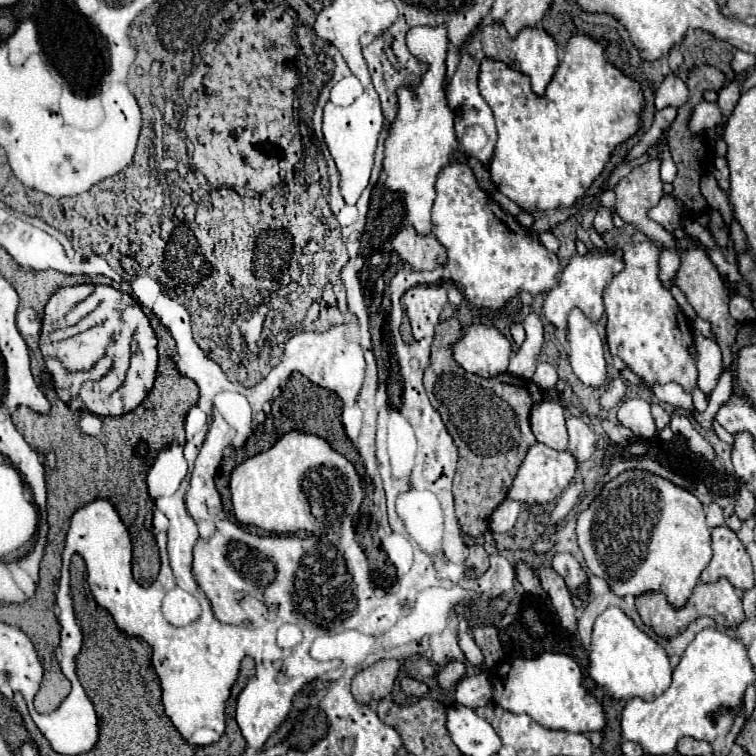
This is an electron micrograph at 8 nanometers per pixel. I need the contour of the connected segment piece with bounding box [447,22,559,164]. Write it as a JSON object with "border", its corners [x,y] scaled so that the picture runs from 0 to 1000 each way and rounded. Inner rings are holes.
{"border":[[[649,29],[649,32],[631,34],[626,40],[626,45],[618,50],[618,56],[607,63],[607,85],[604,85],[604,93],[602,93],[599,103],[597,103],[597,108],[591,111],[591,132],[594,132],[599,146],[610,146],[610,151],[604,153],[604,161],[602,161],[604,177],[612,177],[612,172],[620,169],[620,167],[636,167],[642,172],[647,185],[644,185],[642,196],[631,201],[631,209],[639,217],[647,217],[647,212],[652,206],[655,188],[657,188],[657,172],[655,172],[655,164],[652,164],[652,148],[649,148],[649,143],[644,140],[644,135],[639,132],[639,127],[634,124],[634,116],[631,116],[634,82],[642,74],[673,82],[673,87],[700,98],[702,101],[702,111],[705,111],[705,122],[710,122],[710,124],[718,124],[724,108],[729,106],[729,101],[731,101],[731,95],[737,90],[739,77],[737,77],[737,56],[724,40],[710,37],[710,34],[692,37],[689,45],[676,50],[663,29]]]}

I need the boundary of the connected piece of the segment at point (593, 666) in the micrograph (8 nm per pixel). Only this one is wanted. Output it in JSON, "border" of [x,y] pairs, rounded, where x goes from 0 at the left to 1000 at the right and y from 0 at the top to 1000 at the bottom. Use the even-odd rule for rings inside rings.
{"border":[[[803,804],[784,828],[784,860],[779,865],[779,894],[816,926],[848,921],[864,926],[888,905],[888,870],[869,847],[856,841],[821,804]]]}

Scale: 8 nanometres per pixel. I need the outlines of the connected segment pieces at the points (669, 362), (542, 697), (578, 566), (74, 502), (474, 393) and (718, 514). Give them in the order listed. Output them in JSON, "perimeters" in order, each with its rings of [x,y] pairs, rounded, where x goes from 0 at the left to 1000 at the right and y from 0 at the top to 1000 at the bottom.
{"perimeters":[[[[856,317],[824,336],[827,354],[798,384],[803,415],[803,458],[848,500],[848,513],[896,505],[909,521],[922,513],[922,460],[914,423],[901,413],[888,386],[872,370],[874,328]]],[[[718,862],[708,870],[681,870],[649,889],[649,905],[655,929],[660,934],[681,944],[700,944],[721,963],[745,963],[774,971],[798,966],[803,958],[795,929],[776,910],[771,910],[769,884],[750,865]]],[[[737,730],[729,738],[729,749],[747,765],[750,778],[755,783],[766,783],[771,788],[771,794],[776,794],[776,783],[771,780],[771,770],[779,765],[779,759],[774,759],[771,746],[753,730]]],[[[197,407],[189,410],[210,450],[210,487],[202,516],[179,542],[163,550],[135,552],[136,569],[128,577],[112,577],[104,569],[104,545],[97,545],[83,529],[73,529],[62,548],[25,537],[15,553],[30,579],[41,577],[36,587],[60,603],[65,701],[89,701],[97,677],[120,661],[147,661],[176,714],[176,762],[187,775],[197,775],[210,759],[210,728],[201,705],[205,667],[194,653],[192,630],[210,595],[229,585],[245,587],[245,550],[250,540],[261,534],[263,513],[253,500],[242,500],[237,489],[231,489],[231,479],[226,476],[231,468],[231,450],[226,439]]],[[[602,418],[589,421],[575,431],[575,452],[570,455],[570,474],[560,508],[570,537],[575,537],[586,553],[607,598],[599,635],[602,680],[610,701],[634,712],[647,704],[652,675],[671,659],[697,595],[710,585],[700,569],[700,542],[718,529],[718,516],[702,503],[681,500],[673,492],[644,503],[615,492],[597,471],[597,455],[607,447],[607,439],[610,429]]],[[[943,661],[943,664],[935,669],[935,696],[938,696],[938,698],[946,698],[946,696],[954,696],[954,693],[959,693],[956,672]]]]}

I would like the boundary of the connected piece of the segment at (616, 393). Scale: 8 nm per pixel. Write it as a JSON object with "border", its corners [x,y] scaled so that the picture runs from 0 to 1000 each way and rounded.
{"border":[[[821,499],[807,504],[799,521],[794,526],[795,537],[802,542],[817,537],[827,519],[828,509]]]}

